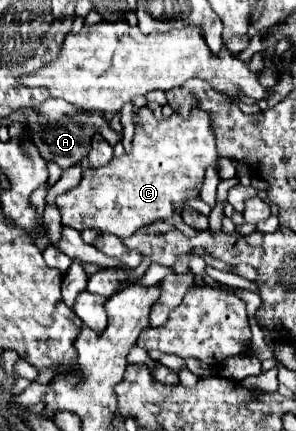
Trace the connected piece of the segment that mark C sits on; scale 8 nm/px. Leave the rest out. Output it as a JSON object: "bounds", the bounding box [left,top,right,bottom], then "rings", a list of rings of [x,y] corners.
{"bounds":[55,108,219,238],"rings":[[[139,108],[133,124],[135,134],[129,154],[99,168],[85,168],[81,182],[55,198],[63,226],[79,232],[93,226],[103,234],[129,238],[143,224],[169,220],[173,206],[183,208],[185,198],[199,196],[205,170],[219,162],[215,138],[209,130],[211,116],[195,108],[187,120],[179,114],[157,120],[149,108]]]}

